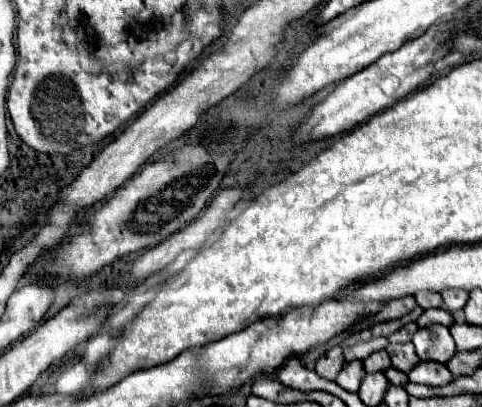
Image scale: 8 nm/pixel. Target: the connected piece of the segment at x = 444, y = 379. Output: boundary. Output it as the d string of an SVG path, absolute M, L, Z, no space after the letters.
M420 362L414 370L408 372L410 382L424 384L424 386L446 386L454 380L450 370L438 362Z

